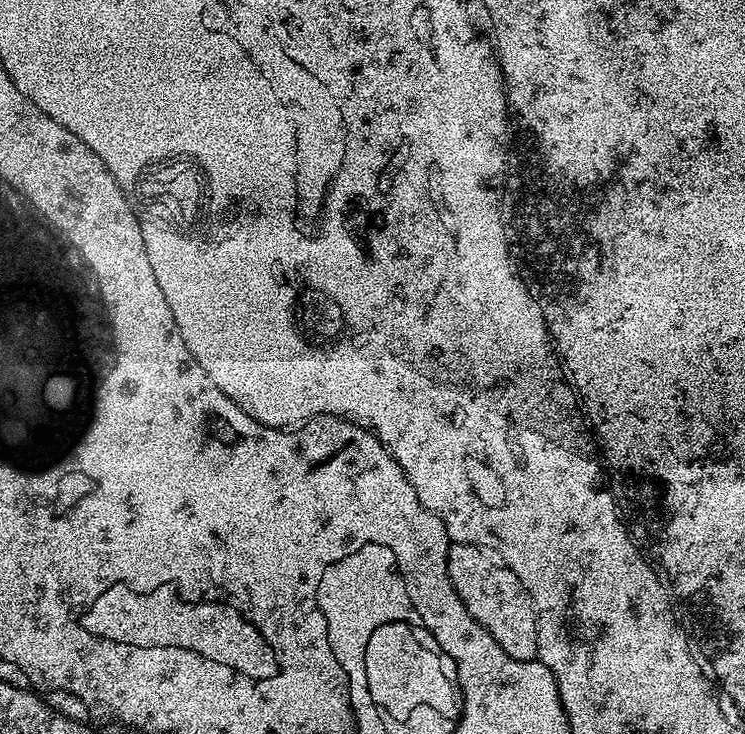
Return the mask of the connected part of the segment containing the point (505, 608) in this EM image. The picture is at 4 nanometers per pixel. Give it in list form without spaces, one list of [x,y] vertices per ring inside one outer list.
[[[452,544],[447,554],[448,577],[455,592],[462,598],[468,613],[516,661],[537,657],[537,624],[535,608],[522,582],[508,567],[490,557],[473,544]]]

